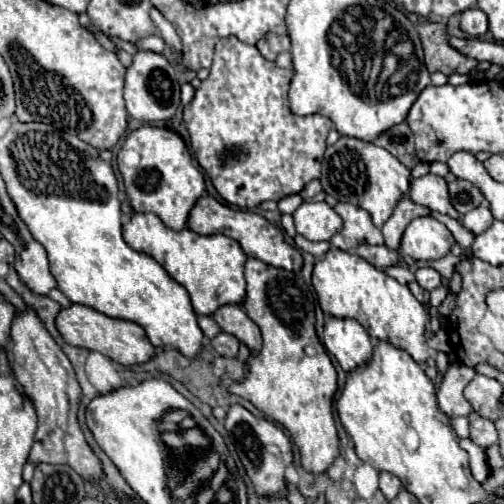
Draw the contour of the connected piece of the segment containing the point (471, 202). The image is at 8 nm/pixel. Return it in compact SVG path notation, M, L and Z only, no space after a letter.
M456 178L456 180L452 180L452 182L448 184L448 188L450 188L452 206L454 206L460 214L466 214L466 212L474 210L474 208L480 206L480 202L484 200L482 192L480 192L474 184L470 184L470 182L466 182L466 180Z

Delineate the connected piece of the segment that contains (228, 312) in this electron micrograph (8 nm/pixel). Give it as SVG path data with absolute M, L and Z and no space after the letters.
M222 306L212 314L212 318L224 332L236 336L244 346L248 346L250 352L260 352L260 346L262 346L260 330L246 316L242 306Z

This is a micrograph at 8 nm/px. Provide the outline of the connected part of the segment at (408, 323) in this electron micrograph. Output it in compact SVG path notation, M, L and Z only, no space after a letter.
M330 248L326 256L314 266L312 286L318 294L318 302L324 314L358 320L370 336L406 350L416 362L426 362L434 354L430 346L430 340L432 342L433 339L426 340L426 308L412 296L408 286L386 276L364 258L338 248Z

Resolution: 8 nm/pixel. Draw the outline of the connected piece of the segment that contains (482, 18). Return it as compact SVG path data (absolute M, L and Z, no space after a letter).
M470 8L460 14L460 30L468 36L482 36L488 32L488 18L482 10Z

